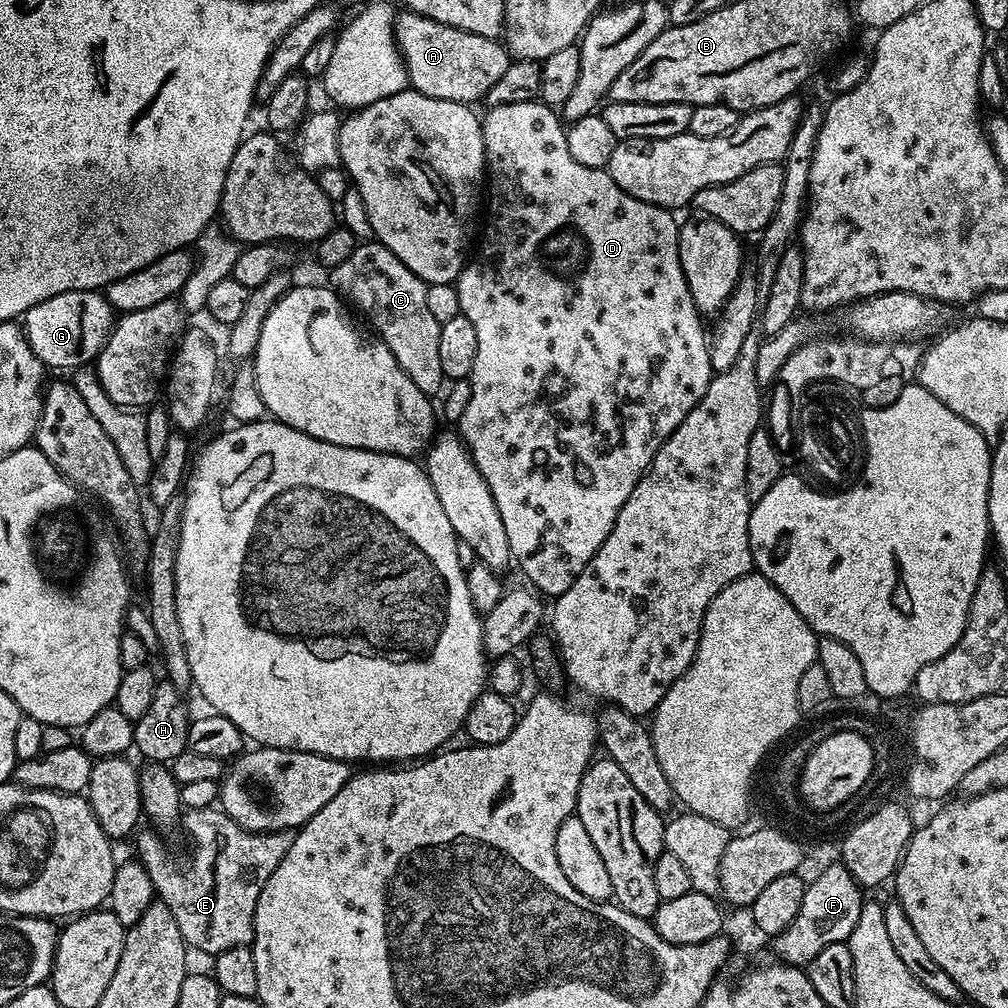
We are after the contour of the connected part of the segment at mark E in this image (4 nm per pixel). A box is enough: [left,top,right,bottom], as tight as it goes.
[134,806,293,954]

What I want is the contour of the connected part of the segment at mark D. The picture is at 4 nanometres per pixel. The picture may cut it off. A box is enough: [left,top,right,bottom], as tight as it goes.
[454,99,714,598]

